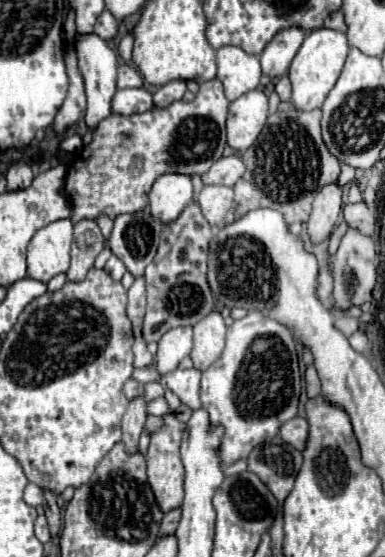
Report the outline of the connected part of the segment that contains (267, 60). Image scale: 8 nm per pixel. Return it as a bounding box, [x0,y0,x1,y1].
[260,26,306,78]

